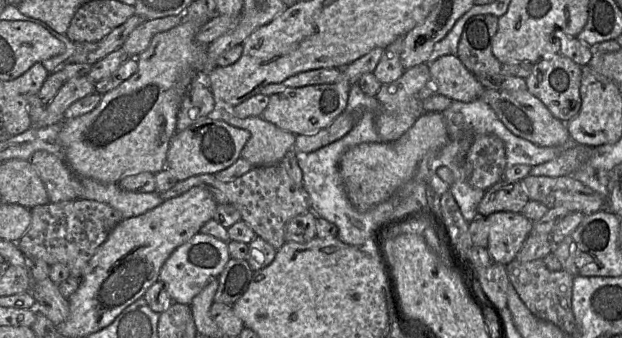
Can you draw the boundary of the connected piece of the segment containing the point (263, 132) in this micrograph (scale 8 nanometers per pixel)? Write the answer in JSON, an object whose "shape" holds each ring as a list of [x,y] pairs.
{"shape":[[[220,106],[214,116],[250,132],[251,136],[240,156],[253,167],[280,164],[285,154],[295,144],[296,135],[264,120],[262,116],[238,118],[231,114],[230,108]]]}

